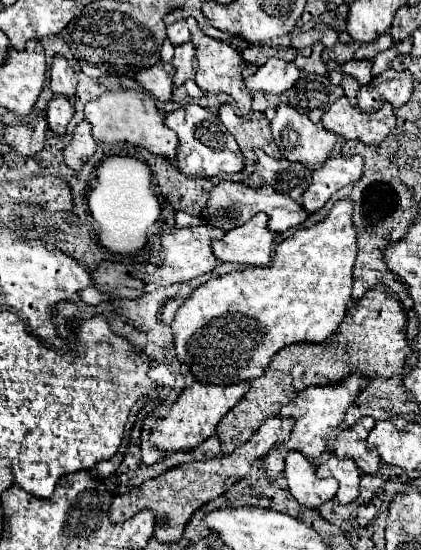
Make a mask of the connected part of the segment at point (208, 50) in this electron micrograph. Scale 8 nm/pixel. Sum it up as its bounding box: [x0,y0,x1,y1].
[188,18,258,116]

